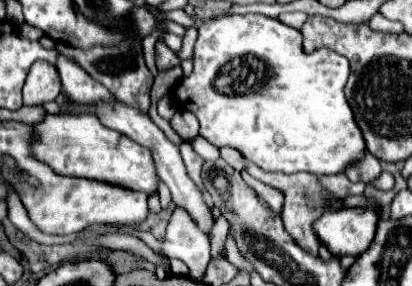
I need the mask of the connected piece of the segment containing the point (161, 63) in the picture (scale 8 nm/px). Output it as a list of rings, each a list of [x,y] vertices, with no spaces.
[[[158,40],[156,42],[156,68],[158,70],[168,70],[168,68],[172,68],[176,64],[180,64],[178,56],[162,40]]]

